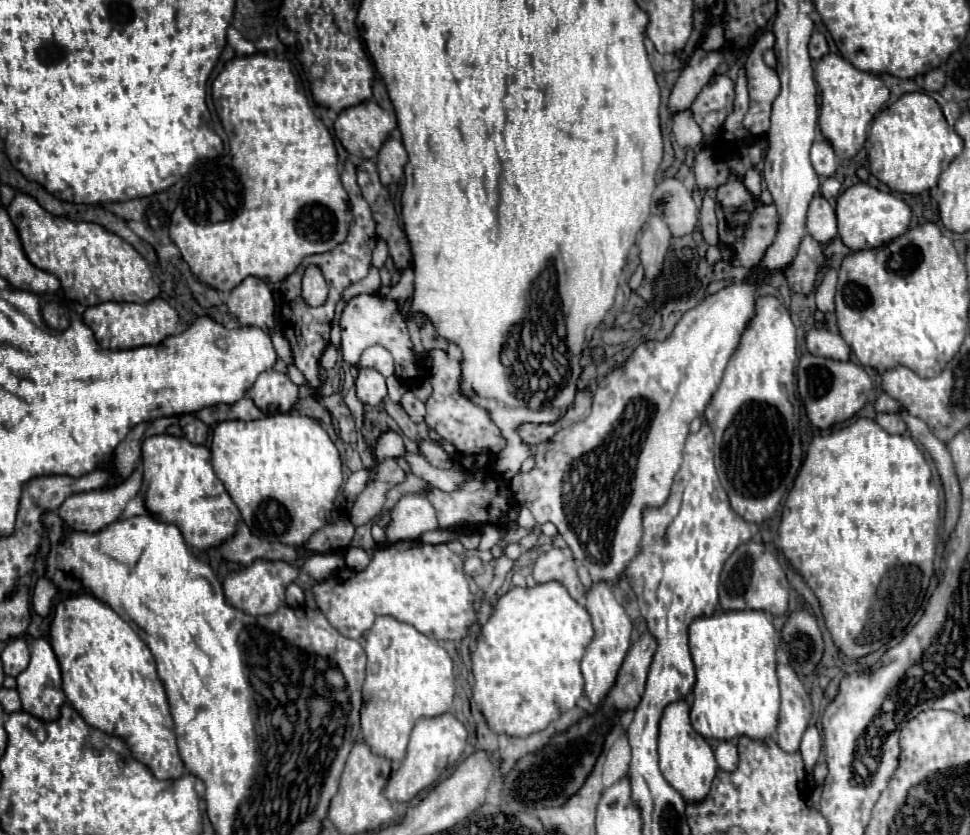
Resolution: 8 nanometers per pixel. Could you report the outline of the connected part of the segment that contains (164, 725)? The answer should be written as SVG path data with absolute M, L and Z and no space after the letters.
M76 595L60 601L56 605L52 623L50 623L50 643L58 657L62 669L62 687L72 703L72 707L84 717L92 727L98 727L110 735L120 735L134 757L144 763L156 779L176 779L184 773L184 763L178 755L176 733L172 725L170 707L166 693L156 675L156 663L146 647L146 643L132 631L132 627L114 613L106 603L98 601L94 595Z

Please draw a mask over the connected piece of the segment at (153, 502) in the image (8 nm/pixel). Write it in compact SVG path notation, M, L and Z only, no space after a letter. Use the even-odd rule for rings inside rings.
M154 435L142 445L142 463L148 477L146 509L160 521L176 525L188 547L206 551L222 545L236 533L240 511L216 477L210 451L204 445L192 445L186 437Z

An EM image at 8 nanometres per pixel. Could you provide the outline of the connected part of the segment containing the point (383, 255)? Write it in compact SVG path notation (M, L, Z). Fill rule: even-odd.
M378 241L376 249L374 249L372 265L374 265L374 267L378 267L378 269L382 269L382 265L386 263L386 259L388 259L388 247L386 247L386 243L384 243L384 241Z

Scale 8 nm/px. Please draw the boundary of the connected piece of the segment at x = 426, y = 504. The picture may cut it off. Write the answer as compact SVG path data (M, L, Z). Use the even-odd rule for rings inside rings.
M420 493L404 495L390 513L390 523L384 529L386 543L376 547L386 547L406 539L418 539L424 531L430 529L438 529L436 511L430 501Z

